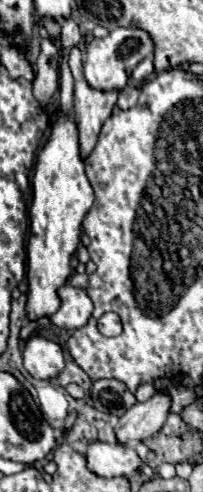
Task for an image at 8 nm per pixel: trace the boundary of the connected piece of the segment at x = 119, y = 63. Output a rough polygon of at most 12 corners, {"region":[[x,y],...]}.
{"region":[[117,28],[93,40],[85,80],[121,90],[133,68],[153,56],[141,28]]}

